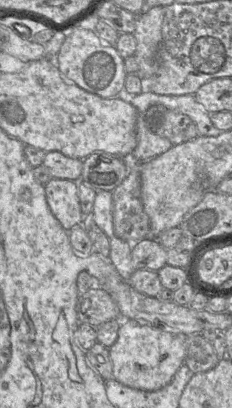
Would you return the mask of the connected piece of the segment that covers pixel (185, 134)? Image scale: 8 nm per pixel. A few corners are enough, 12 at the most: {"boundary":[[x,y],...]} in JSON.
{"boundary":[[150,106],[151,132],[179,145],[199,137],[186,115]]}

